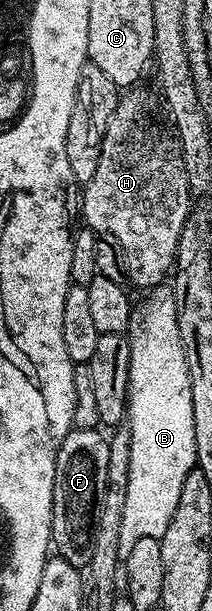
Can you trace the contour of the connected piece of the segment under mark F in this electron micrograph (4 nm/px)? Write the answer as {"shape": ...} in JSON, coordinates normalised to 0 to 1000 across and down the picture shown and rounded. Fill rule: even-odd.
{"shape":[[[340,702],[321,715],[274,736],[264,748],[264,768],[255,769],[255,838],[245,840],[245,866],[236,867],[236,887],[250,900],[321,925],[396,931],[415,918],[434,918],[434,899],[443,881],[462,864],[472,846],[472,820],[491,820],[491,794],[509,787],[509,735],[519,733],[505,714],[476,712],[476,704],[373,705]]]}

